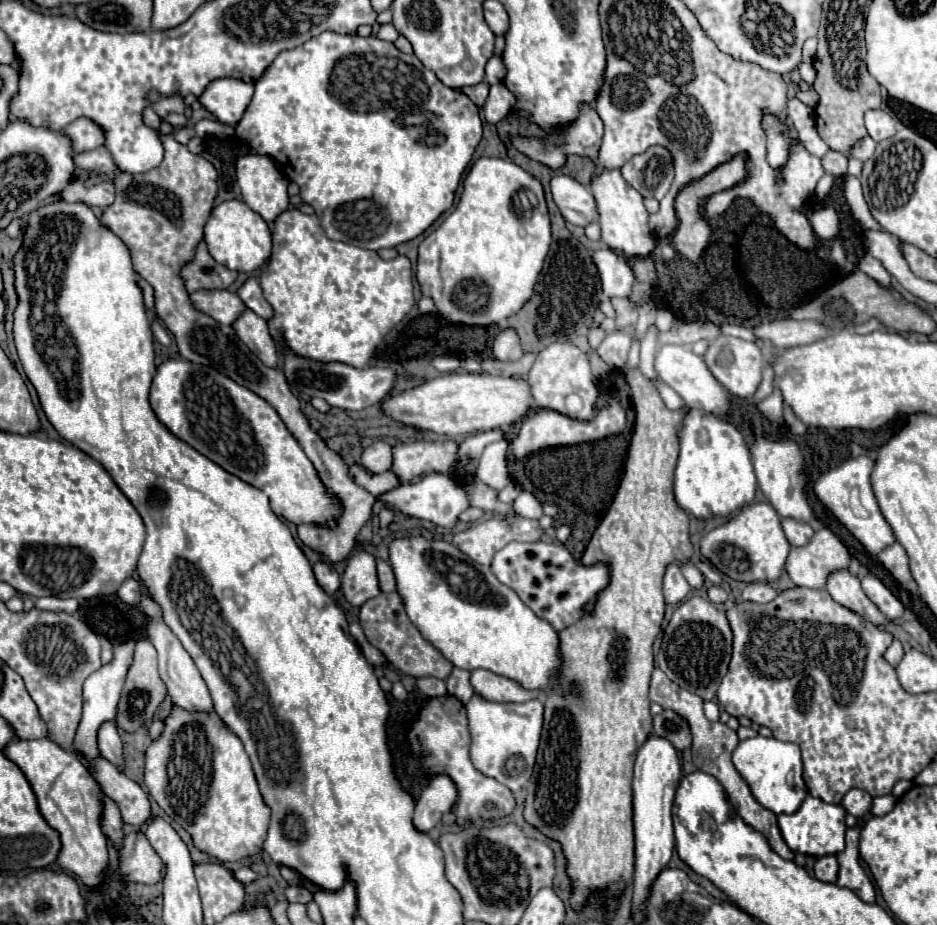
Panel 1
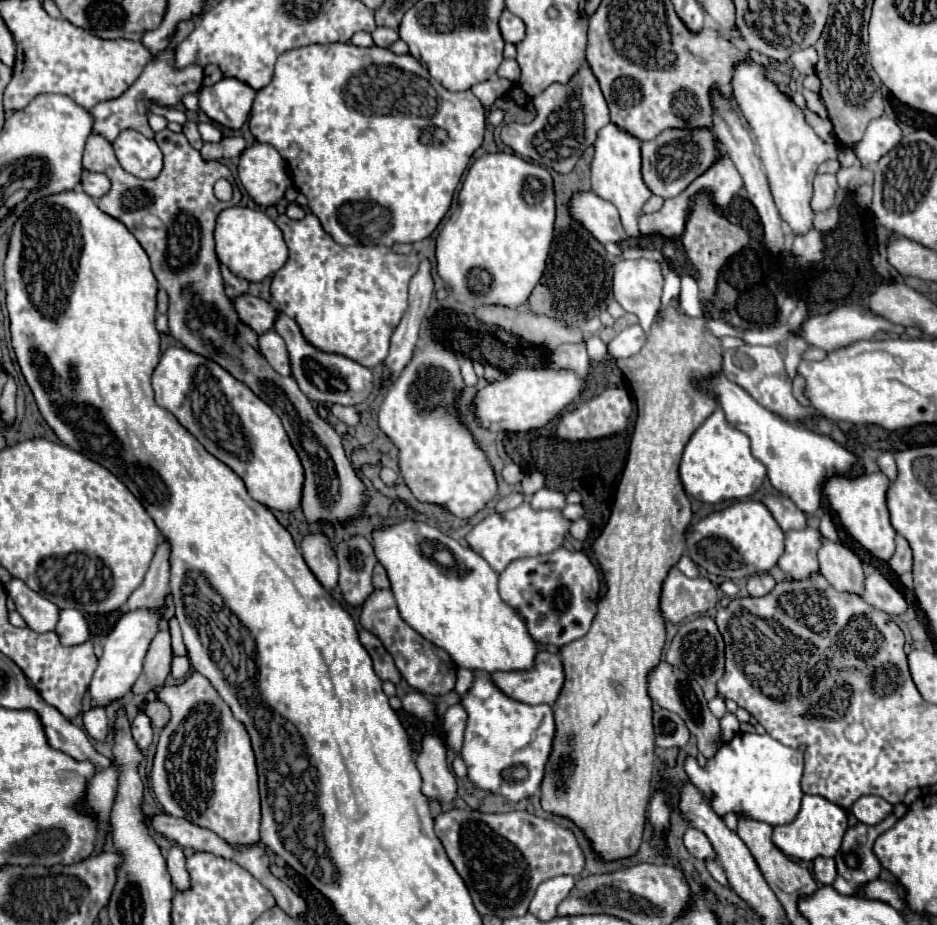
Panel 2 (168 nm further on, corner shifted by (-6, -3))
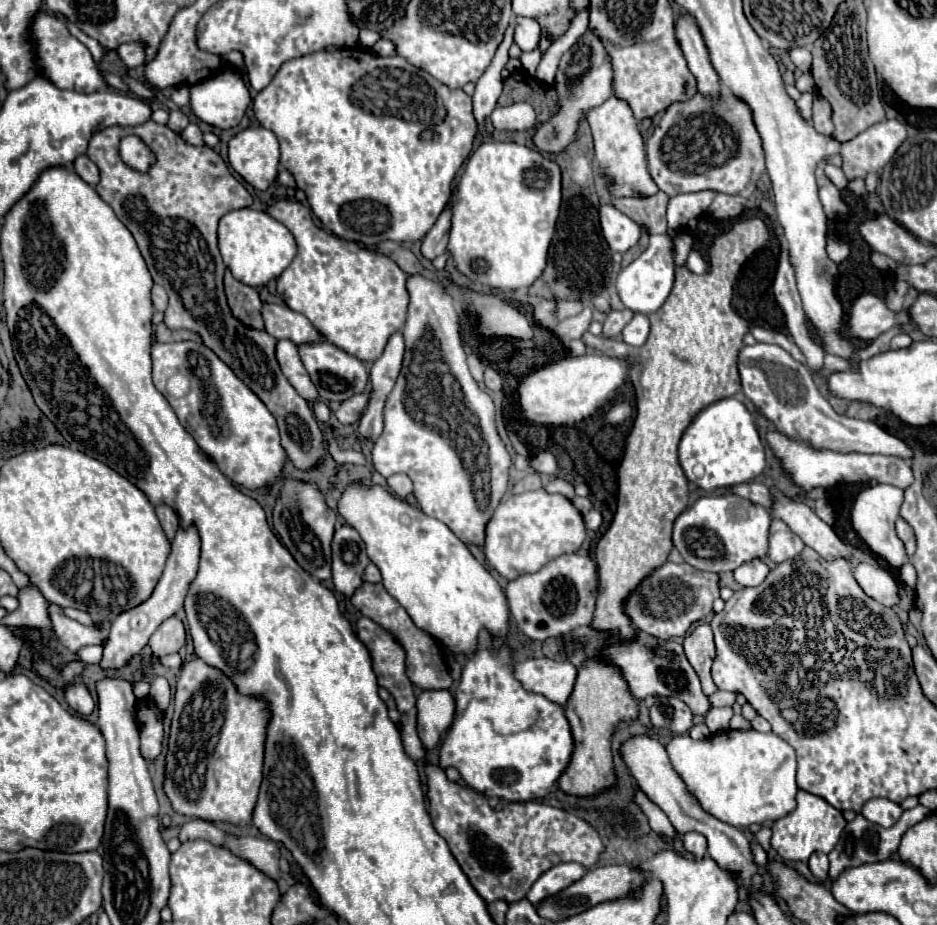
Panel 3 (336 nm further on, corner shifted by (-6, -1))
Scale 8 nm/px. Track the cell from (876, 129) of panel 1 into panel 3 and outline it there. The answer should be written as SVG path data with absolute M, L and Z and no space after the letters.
M890 119L870 126L854 140L844 142L840 156L844 160L842 168L846 178L854 180L864 178L868 172L880 172L907 137L905 122Z

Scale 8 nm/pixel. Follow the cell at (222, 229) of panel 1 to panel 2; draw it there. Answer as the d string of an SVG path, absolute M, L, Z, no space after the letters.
M242 206L222 210L216 220L214 238L218 260L226 264L236 276L242 276L248 282L262 282L266 276L272 276L276 270L280 270L288 258L280 228L262 210Z

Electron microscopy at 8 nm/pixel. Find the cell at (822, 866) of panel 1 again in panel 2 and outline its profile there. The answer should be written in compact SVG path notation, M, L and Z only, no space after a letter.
M832 858L814 860L814 878L818 884L834 884L836 880L836 862Z

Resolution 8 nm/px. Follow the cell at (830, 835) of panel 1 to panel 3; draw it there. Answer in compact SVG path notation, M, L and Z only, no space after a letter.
M798 790L796 802L798 802L798 806L790 814L786 814L784 818L780 818L772 824L772 848L784 860L794 860L794 862L796 860L806 862L810 858L810 854L816 850L822 850L828 854L836 846L836 842L846 826L842 812L836 810L834 806L830 806L824 798L814 796L806 790Z

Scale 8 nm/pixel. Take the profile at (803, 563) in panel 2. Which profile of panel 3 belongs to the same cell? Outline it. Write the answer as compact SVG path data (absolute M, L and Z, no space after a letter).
M772 520L770 534L768 534L768 558L772 562L784 562L796 558L804 550L804 542L782 522Z

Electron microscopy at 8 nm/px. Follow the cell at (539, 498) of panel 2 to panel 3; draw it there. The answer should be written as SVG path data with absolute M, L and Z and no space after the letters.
M554 478L554 480L550 480L550 482L546 484L546 490L548 490L548 492L558 492L558 494L570 498L570 500L574 498L574 486L572 486L570 482L562 480L562 478Z

